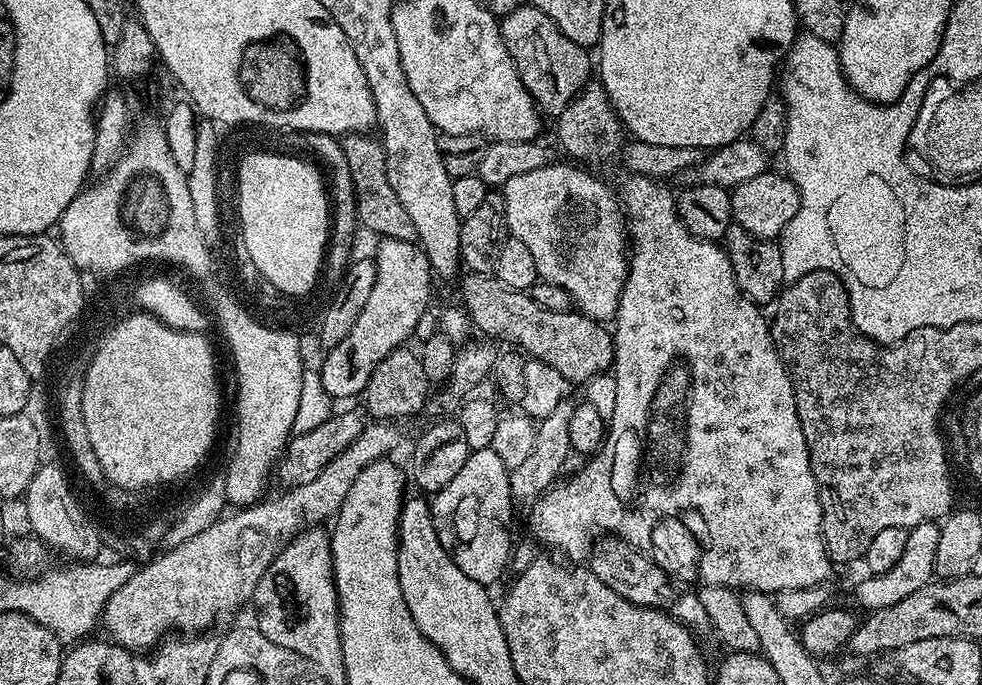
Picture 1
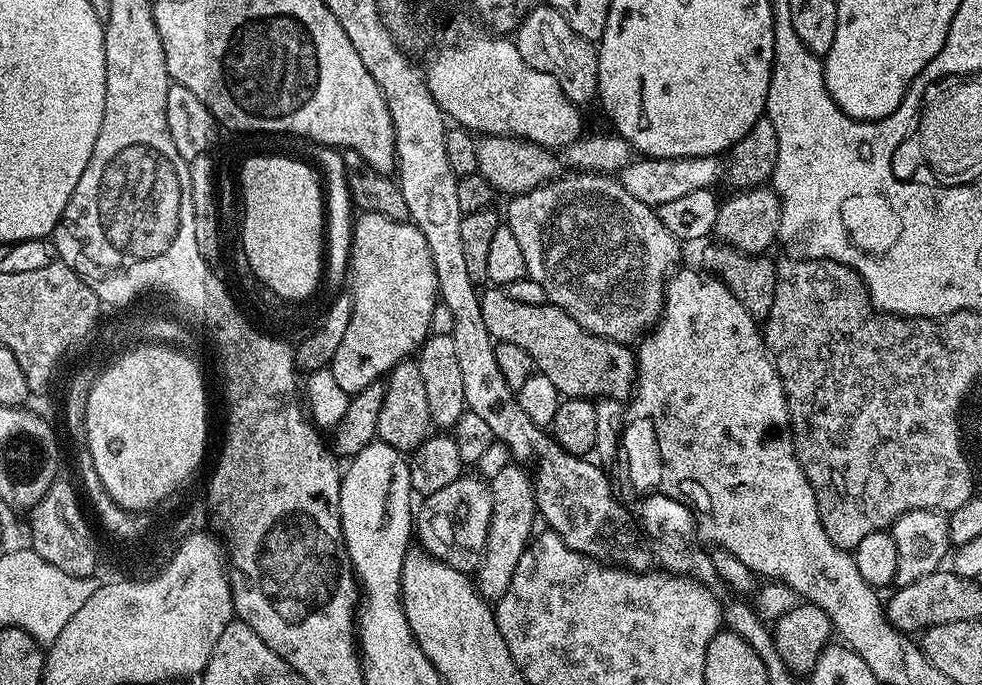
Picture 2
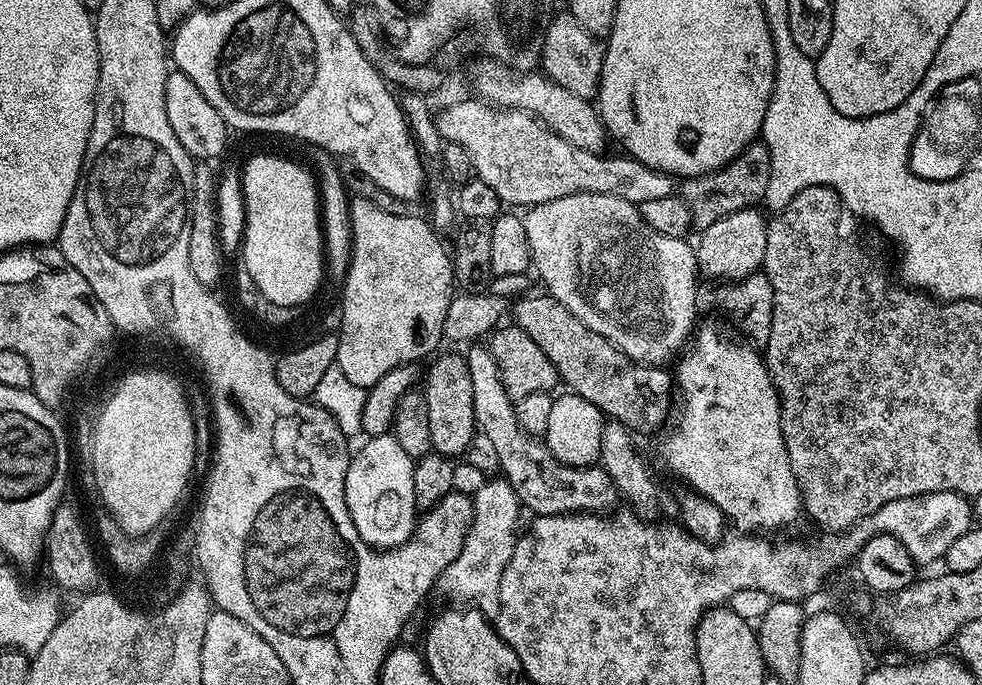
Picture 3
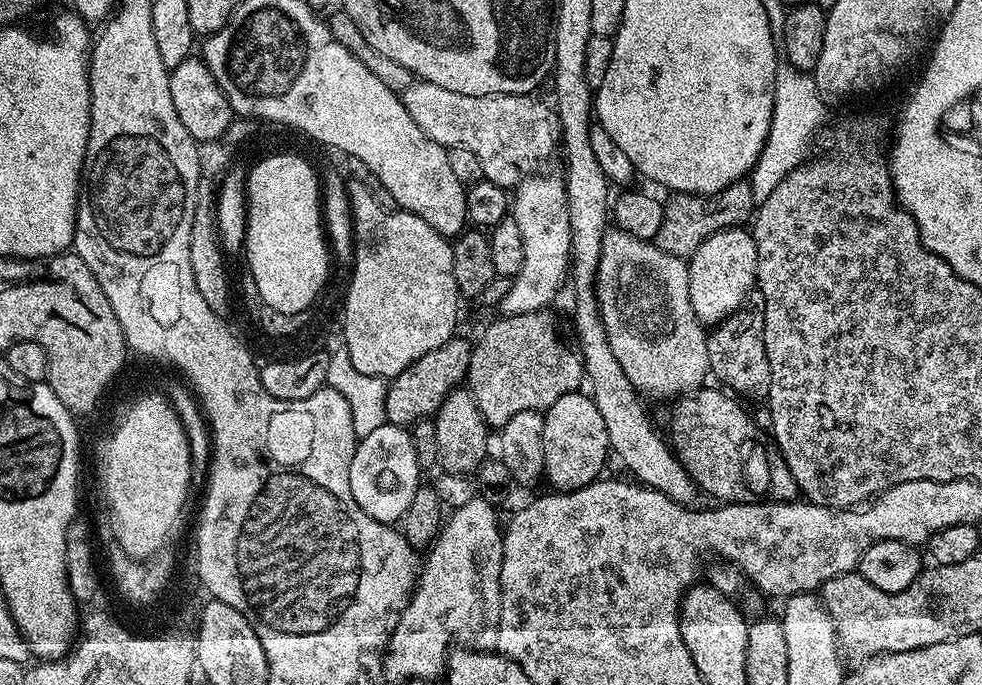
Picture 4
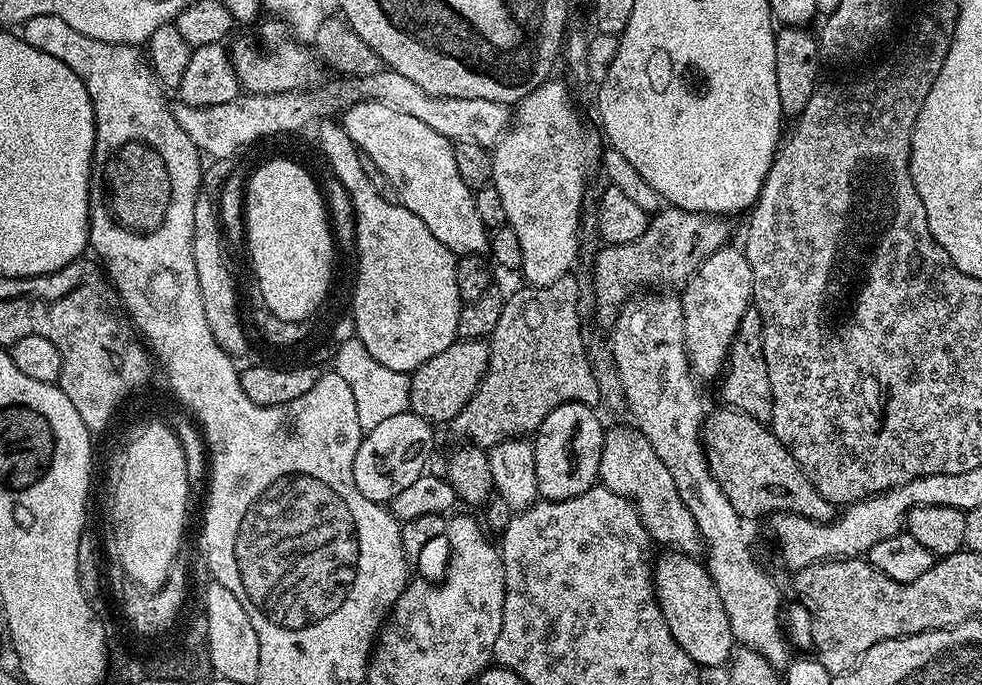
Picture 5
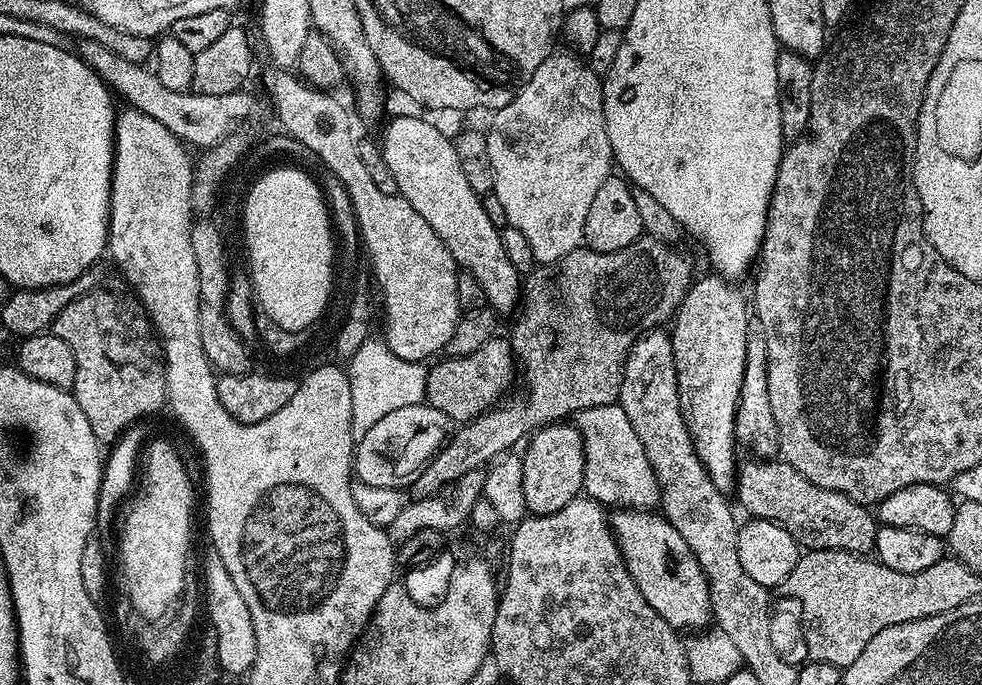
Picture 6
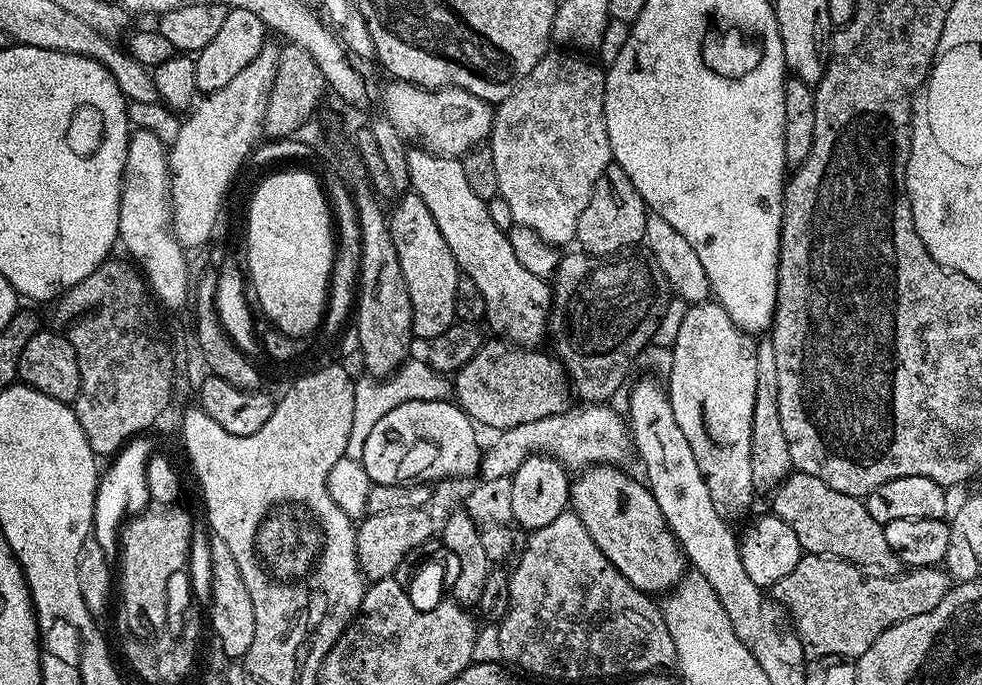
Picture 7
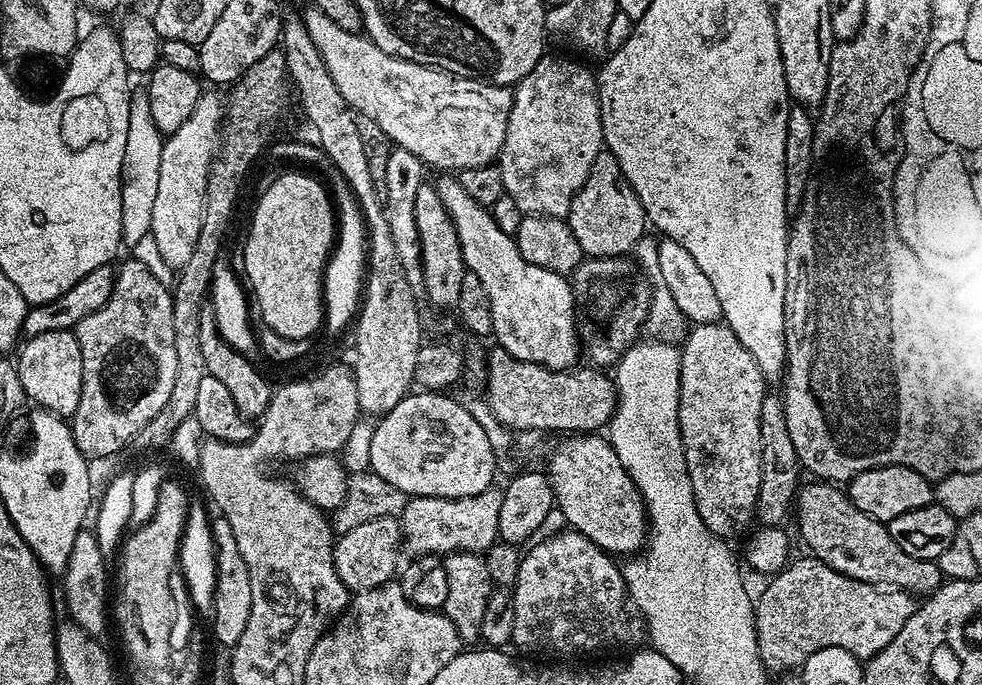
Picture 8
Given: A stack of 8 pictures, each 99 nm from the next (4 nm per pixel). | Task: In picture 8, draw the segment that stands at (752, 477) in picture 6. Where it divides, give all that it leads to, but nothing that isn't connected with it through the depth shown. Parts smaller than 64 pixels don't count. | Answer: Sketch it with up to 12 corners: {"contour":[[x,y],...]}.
{"contour":[[835,483],[796,494],[800,536],[850,578],[931,594],[937,561],[906,554],[887,523]]}

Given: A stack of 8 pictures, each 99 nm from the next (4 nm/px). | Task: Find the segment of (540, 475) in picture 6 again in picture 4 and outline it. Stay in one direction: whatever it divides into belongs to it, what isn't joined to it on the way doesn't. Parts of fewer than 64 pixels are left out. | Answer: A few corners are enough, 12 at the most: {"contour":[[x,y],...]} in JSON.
{"contour":[[591,395],[544,412],[544,476],[573,492],[601,479],[608,435]]}

